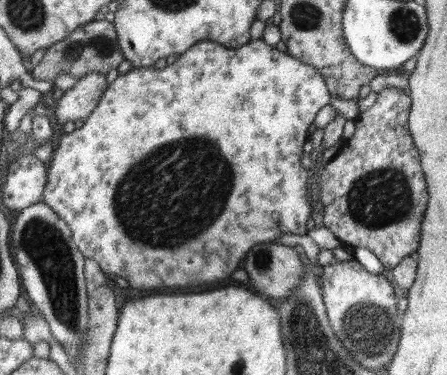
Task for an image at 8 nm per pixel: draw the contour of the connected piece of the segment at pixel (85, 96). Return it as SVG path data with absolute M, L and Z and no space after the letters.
M92 72L79 78L75 85L57 95L57 104L53 110L53 121L59 133L66 122L86 119L97 106L102 94L108 87L105 74Z

